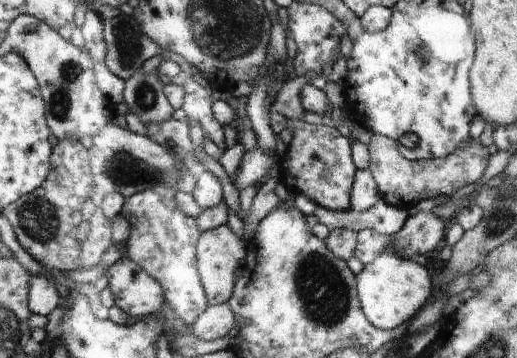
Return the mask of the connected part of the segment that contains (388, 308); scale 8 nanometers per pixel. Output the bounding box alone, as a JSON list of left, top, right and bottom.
[357,253,429,329]

